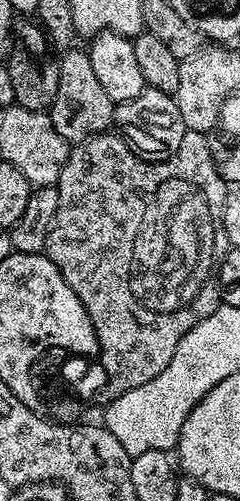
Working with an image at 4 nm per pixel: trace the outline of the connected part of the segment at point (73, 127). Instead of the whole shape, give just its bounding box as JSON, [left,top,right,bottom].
[50,48,116,144]

